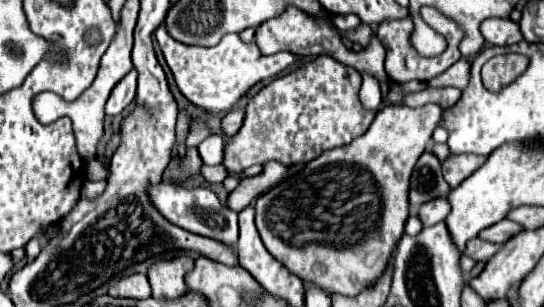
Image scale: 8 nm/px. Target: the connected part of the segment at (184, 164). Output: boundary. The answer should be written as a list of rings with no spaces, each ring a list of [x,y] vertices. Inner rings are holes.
[[[197,148],[187,150],[185,158],[177,158],[167,166],[167,170],[163,174],[163,180],[185,180],[193,174],[199,174],[201,164],[203,162],[201,162],[201,156],[199,156]]]

